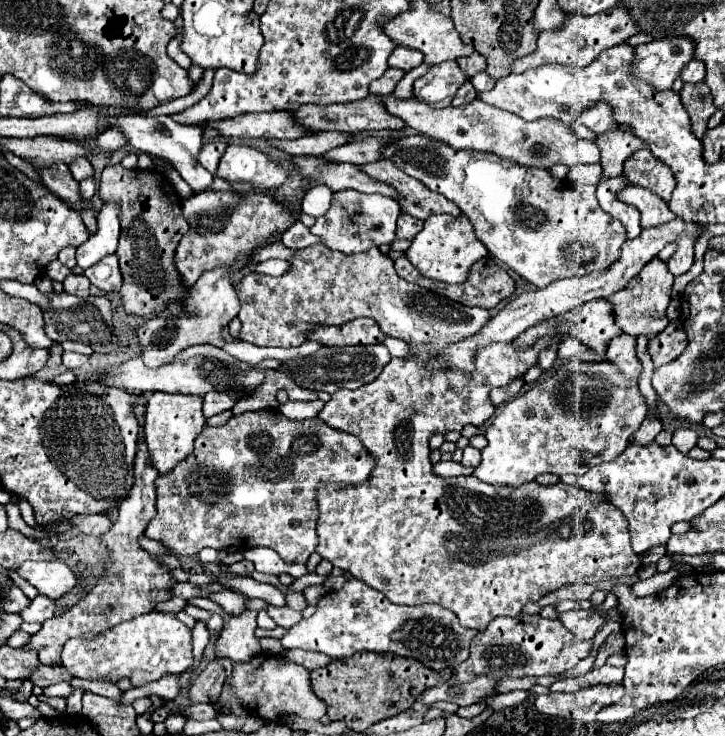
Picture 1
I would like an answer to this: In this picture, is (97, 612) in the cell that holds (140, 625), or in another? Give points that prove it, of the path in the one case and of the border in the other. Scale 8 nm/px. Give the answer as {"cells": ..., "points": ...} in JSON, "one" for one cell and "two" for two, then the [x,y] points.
{"cells":"two","points":[[61,665],[61,654],[67,640],[71,638],[92,638],[111,626],[131,620],[135,616],[156,611]]}

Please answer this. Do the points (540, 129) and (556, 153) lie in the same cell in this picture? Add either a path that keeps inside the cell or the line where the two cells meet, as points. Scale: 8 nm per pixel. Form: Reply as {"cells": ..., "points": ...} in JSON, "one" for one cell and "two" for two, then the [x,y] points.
{"cells":"one","points":[[555,139]]}

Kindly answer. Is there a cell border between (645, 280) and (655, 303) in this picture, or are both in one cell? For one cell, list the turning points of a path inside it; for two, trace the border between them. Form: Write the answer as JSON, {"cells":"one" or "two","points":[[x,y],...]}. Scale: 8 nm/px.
{"cells":"one","points":[[651,302]]}

